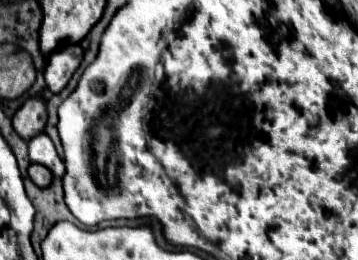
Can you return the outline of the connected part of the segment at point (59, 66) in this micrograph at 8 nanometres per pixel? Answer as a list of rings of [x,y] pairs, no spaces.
[[[68,45],[68,47],[64,47],[64,51],[56,51],[48,57],[48,63],[44,69],[44,79],[52,93],[60,93],[66,87],[72,73],[78,69],[82,55],[84,55],[84,51],[80,49],[80,45]]]

